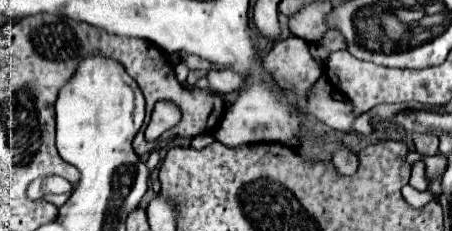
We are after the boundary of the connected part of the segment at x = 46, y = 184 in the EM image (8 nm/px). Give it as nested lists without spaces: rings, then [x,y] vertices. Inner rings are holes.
[[[48,176],[42,182],[42,190],[44,194],[64,194],[64,192],[72,192],[72,186],[58,176]]]

